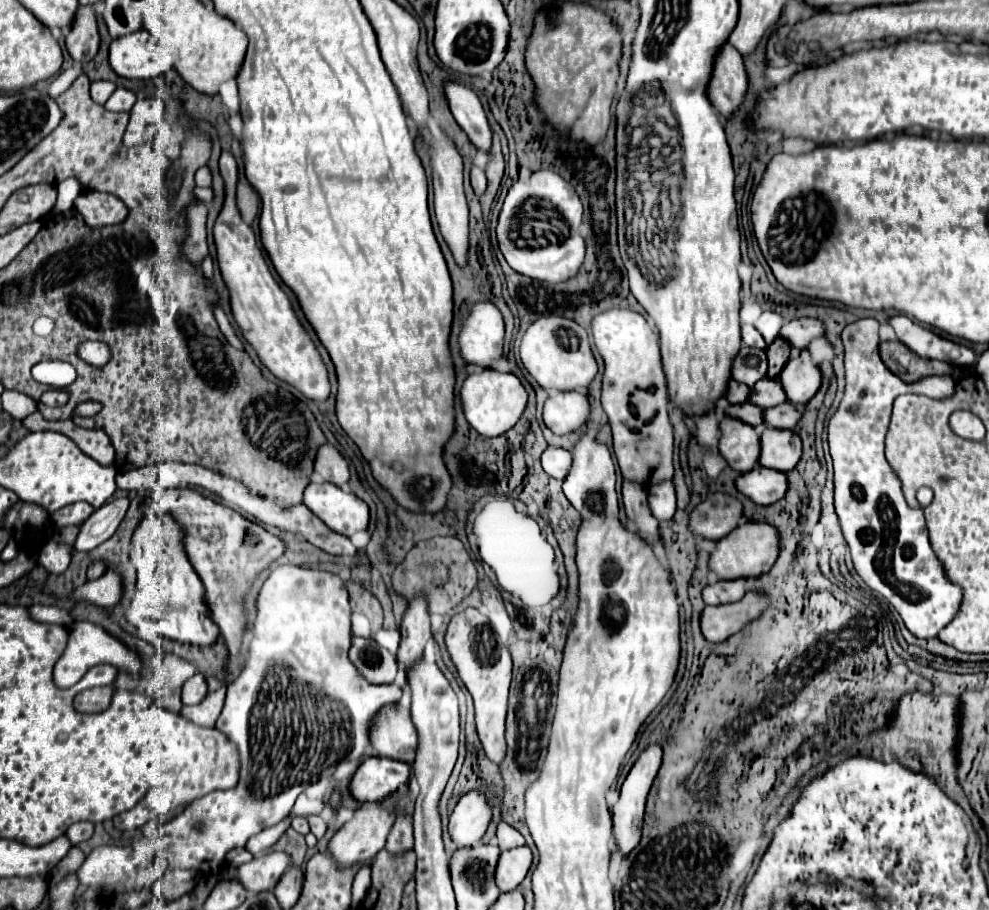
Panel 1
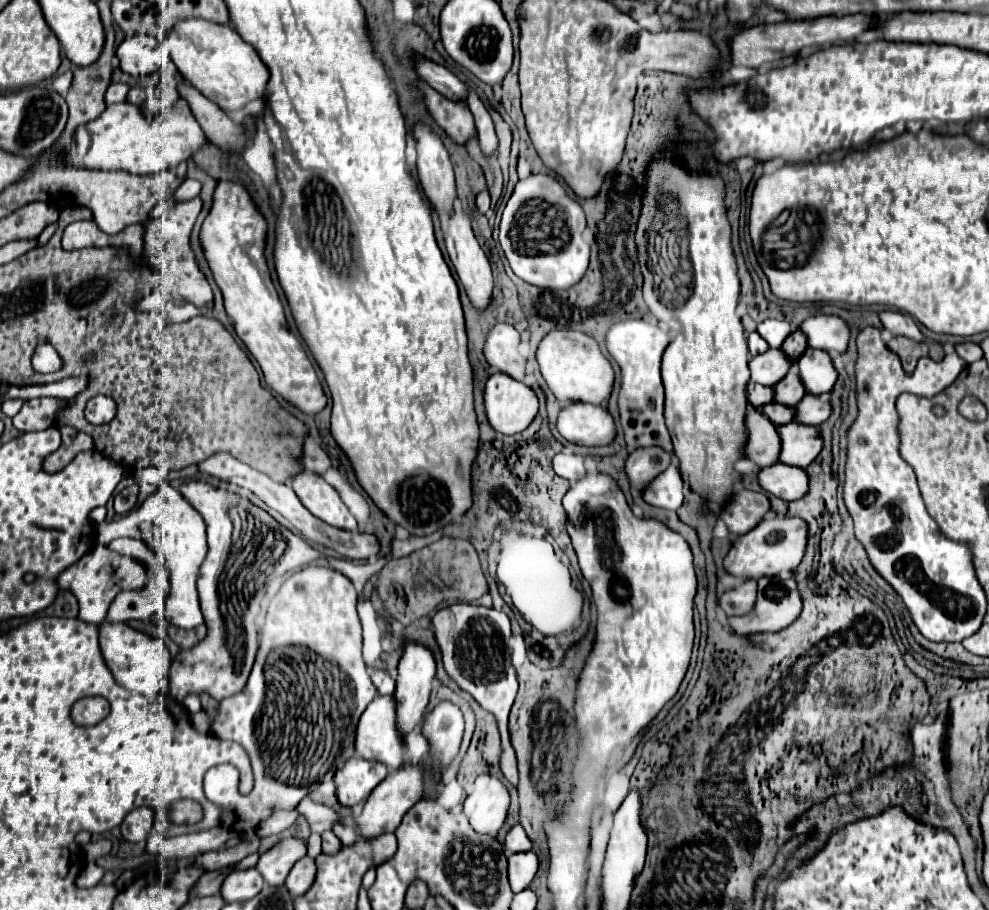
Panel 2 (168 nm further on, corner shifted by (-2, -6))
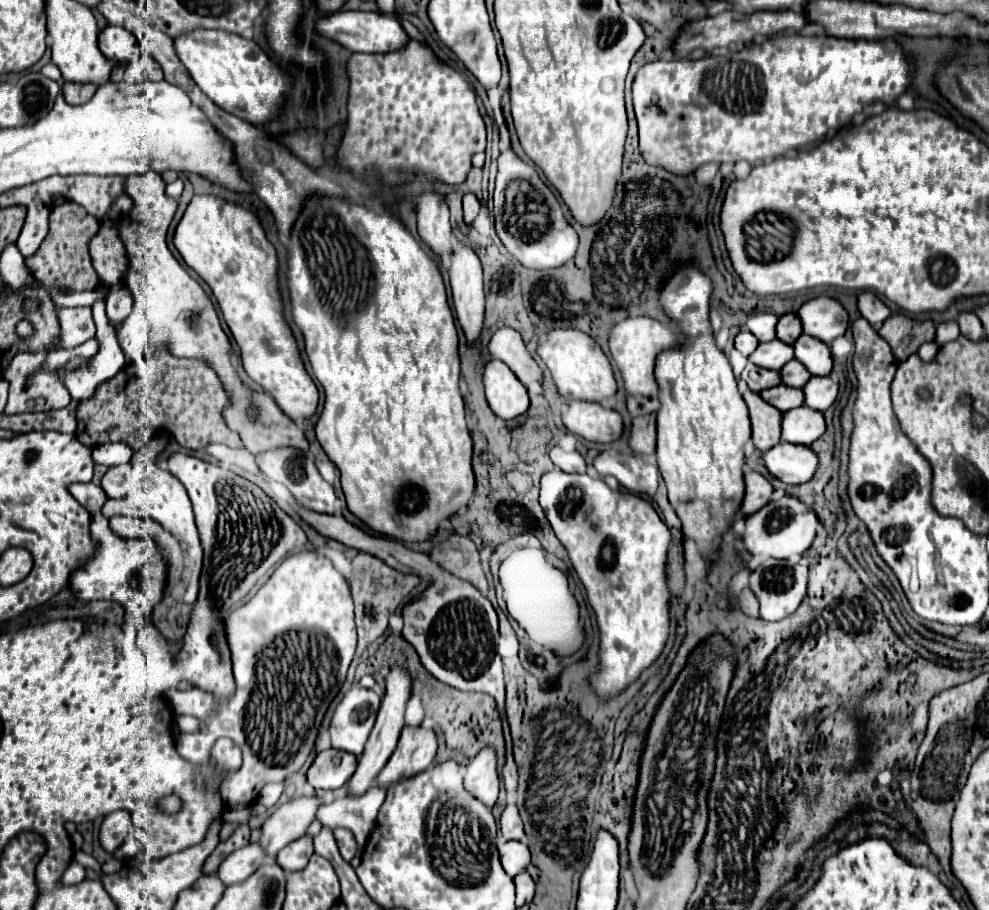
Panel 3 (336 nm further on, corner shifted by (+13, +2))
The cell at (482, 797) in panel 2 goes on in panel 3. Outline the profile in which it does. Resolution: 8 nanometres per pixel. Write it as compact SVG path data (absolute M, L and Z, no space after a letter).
M486 746L466 766L464 786L478 800L482 800L488 808L492 808L496 798L498 798L498 784L500 784L500 778L498 778L496 750L492 746Z

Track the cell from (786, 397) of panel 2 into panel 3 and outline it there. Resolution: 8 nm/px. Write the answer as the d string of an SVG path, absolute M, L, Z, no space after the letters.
M796 358L790 360L790 362L780 370L780 374L782 374L784 384L794 386L794 388L804 388L804 384L808 382L808 378L812 378L812 374L806 370L806 366L800 364Z

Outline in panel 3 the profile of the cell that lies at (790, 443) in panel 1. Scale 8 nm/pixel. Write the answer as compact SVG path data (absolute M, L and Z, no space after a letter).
M800 406L800 408L792 408L784 412L782 440L792 442L792 444L810 446L824 432L826 432L826 420L822 412L812 410L808 406Z

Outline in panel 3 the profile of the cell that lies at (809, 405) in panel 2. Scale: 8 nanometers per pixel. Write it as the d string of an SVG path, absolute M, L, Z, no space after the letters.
M812 376L808 380L808 384L804 386L804 394L806 394L806 406L816 408L816 410L828 410L836 396L838 396L838 382L834 382L828 376Z

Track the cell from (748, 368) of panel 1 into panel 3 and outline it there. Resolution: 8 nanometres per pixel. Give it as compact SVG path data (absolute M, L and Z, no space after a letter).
M774 338L770 342L760 344L756 348L756 352L750 356L750 362L754 362L756 366L768 368L768 370L780 370L792 358L794 358L794 348L790 344L784 344L778 338Z

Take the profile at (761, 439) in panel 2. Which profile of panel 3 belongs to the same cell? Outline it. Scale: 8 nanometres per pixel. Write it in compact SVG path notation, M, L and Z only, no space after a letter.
M746 390L742 396L744 396L744 402L748 404L748 410L750 410L752 442L758 450L766 452L780 442L782 414L774 406L766 404L762 400L762 396L752 390Z

